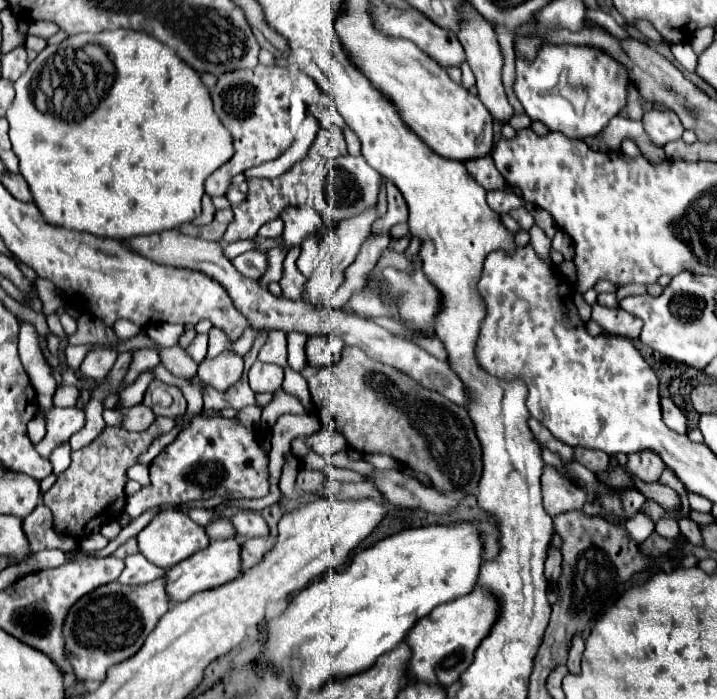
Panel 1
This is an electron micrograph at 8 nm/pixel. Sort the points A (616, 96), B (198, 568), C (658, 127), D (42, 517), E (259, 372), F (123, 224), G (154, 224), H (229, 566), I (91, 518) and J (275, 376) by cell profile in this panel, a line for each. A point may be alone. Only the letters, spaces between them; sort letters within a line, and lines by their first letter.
A
B H
C
D
E J
F G
I

